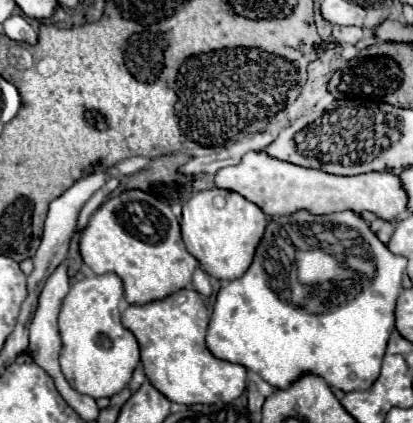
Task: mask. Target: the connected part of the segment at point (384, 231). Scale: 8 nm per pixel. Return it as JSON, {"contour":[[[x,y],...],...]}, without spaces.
{"contour":[[[375,219],[375,221],[371,223],[371,231],[379,237],[379,241],[383,241],[383,245],[389,243],[393,229],[395,229],[395,225],[393,225],[393,223],[387,223],[387,221],[383,221],[383,219]]]}

